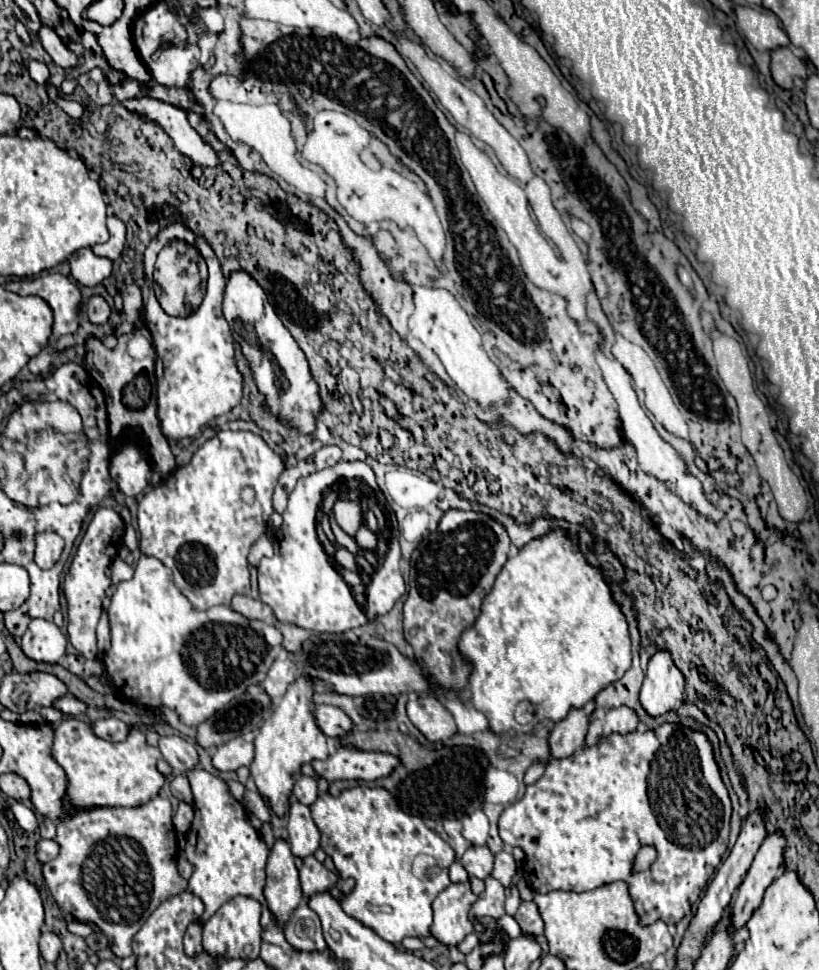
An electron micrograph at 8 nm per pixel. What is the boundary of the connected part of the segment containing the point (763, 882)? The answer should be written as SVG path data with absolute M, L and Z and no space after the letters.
M782 833L768 835L764 843L760 845L752 867L748 869L740 889L734 893L732 899L732 909L730 909L730 933L738 933L740 929L746 927L754 911L762 905L764 891L770 887L776 875L784 871L784 861L782 861L782 851L784 851L784 837Z

